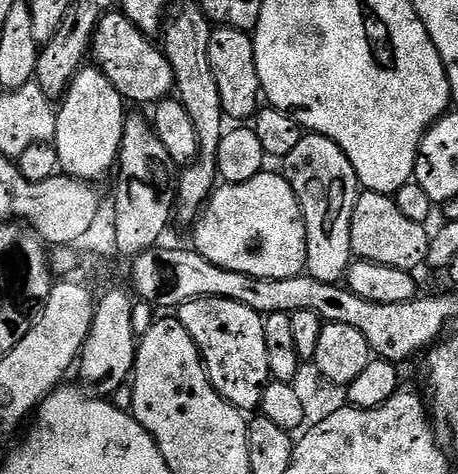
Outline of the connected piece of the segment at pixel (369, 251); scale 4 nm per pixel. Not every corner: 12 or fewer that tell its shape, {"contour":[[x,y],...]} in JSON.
{"contour":[[361,191],[353,257],[412,272],[429,229],[392,196]]}

